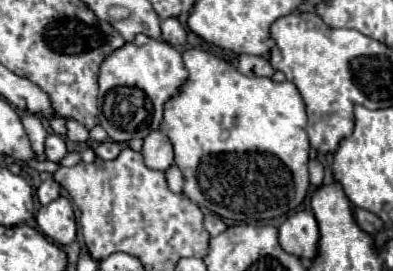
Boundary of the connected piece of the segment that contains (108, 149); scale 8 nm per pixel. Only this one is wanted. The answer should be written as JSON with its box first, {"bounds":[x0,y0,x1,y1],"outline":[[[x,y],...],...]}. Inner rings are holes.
{"bounds":[96,140,122,160],"outline":[[[104,140],[96,146],[96,156],[102,158],[102,160],[114,160],[120,152],[122,152],[122,144],[114,142],[114,140]]]}

